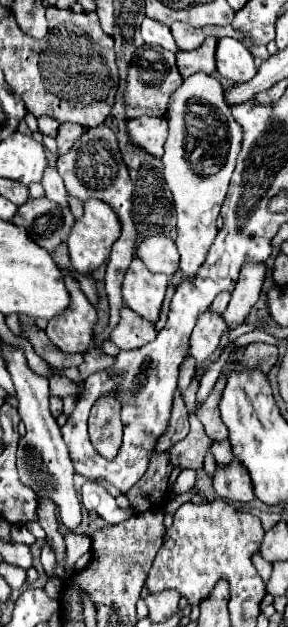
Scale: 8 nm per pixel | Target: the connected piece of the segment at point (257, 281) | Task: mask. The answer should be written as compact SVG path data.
M246 261L240 269L240 279L236 283L236 289L232 291L232 301L224 313L224 319L228 325L232 323L244 323L250 309L258 301L262 293L262 283L266 279L266 265Z

